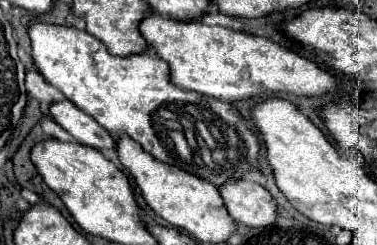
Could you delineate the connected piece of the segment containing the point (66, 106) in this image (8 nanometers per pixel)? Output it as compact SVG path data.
M70 101L52 103L50 113L52 113L52 119L60 127L64 127L78 143L94 147L98 151L116 149L114 137L110 133L106 133L106 129L102 129L102 125L98 125L90 115L86 115L78 107L70 105Z

